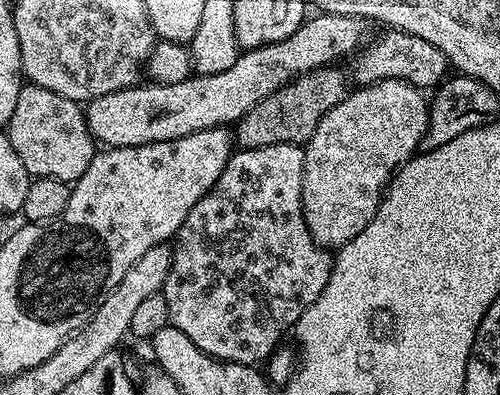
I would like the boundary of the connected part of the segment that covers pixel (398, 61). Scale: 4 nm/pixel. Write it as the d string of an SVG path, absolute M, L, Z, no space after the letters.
M383 29L379 36L372 38L350 60L350 74L356 84L366 85L380 83L386 79L396 79L411 83L420 89L434 89L448 78L449 64L445 53L437 49L437 45L429 45L429 41L421 41L421 37L413 37L413 33L405 33L394 29Z

